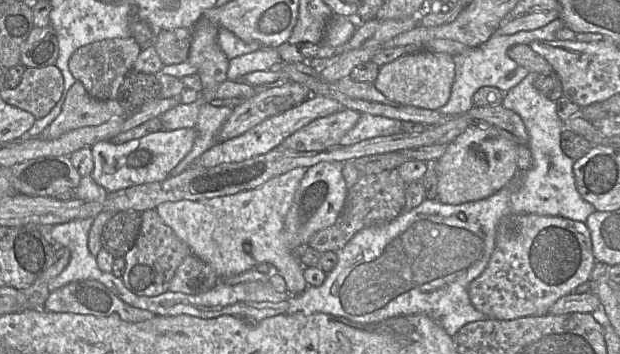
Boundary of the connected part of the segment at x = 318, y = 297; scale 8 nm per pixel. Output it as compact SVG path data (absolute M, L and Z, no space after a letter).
M558 18L546 26L531 31L520 31L513 35L495 33L486 42L472 48L467 53L453 56L456 76L451 95L448 102L437 109L444 114L460 115L474 106L473 95L478 89L490 86L501 90L504 93L502 105L520 116L529 135L527 147L532 153L533 166L527 171L523 171L523 183L520 188L504 187L488 198L459 205L444 204L437 199L426 199L412 210L403 211L392 221L368 226L359 231L345 247L335 251L338 263L331 272L327 273L321 286L308 286L305 291L296 295L288 292L279 293L269 282L258 281L237 285L220 282L213 289L196 295L171 291L153 297L136 295L125 286L122 278L116 277L112 272L103 272L98 267L96 256L90 253L88 236L94 218L77 219L53 226L39 226L41 232L47 239L51 238L53 244L70 250L70 261L64 270L49 283L49 292L74 281L91 279L105 285L125 303L150 311L155 315L189 315L201 319L232 315L249 323L259 323L276 315L296 313L325 313L362 324L376 323L401 315L424 314L437 321L450 336L456 334L467 323L488 319L486 315L472 305L468 286L483 272L494 252L496 231L500 220L513 212L561 216L586 223L588 216L596 211L596 208L584 200L578 192L573 173L575 160L567 156L561 148L561 133L564 123L556 113L556 102L546 98L535 88L534 80L538 74L529 72L508 56L508 50L514 45L529 45L532 41L550 42L556 40L556 33L564 27L566 26L563 20Z

